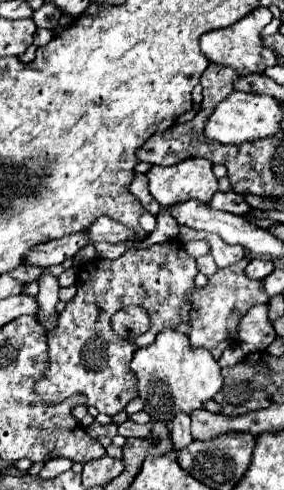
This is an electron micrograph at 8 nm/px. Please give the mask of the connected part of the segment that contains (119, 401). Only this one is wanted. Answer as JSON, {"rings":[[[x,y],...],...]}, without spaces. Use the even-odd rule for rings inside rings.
{"rings":[[[179,241],[131,249],[115,261],[95,259],[79,267],[77,295],[59,315],[59,327],[47,335],[51,367],[35,381],[33,391],[39,399],[47,405],[57,405],[75,393],[83,393],[87,395],[87,405],[97,407],[99,413],[113,417],[123,411],[137,397],[135,375],[129,371],[133,353],[141,345],[151,345],[161,329],[177,329],[179,323],[189,321],[187,291],[195,287],[197,273],[195,259],[187,255]],[[127,305],[139,305],[149,311],[151,325],[137,339],[121,339],[111,329],[111,317]]]}

